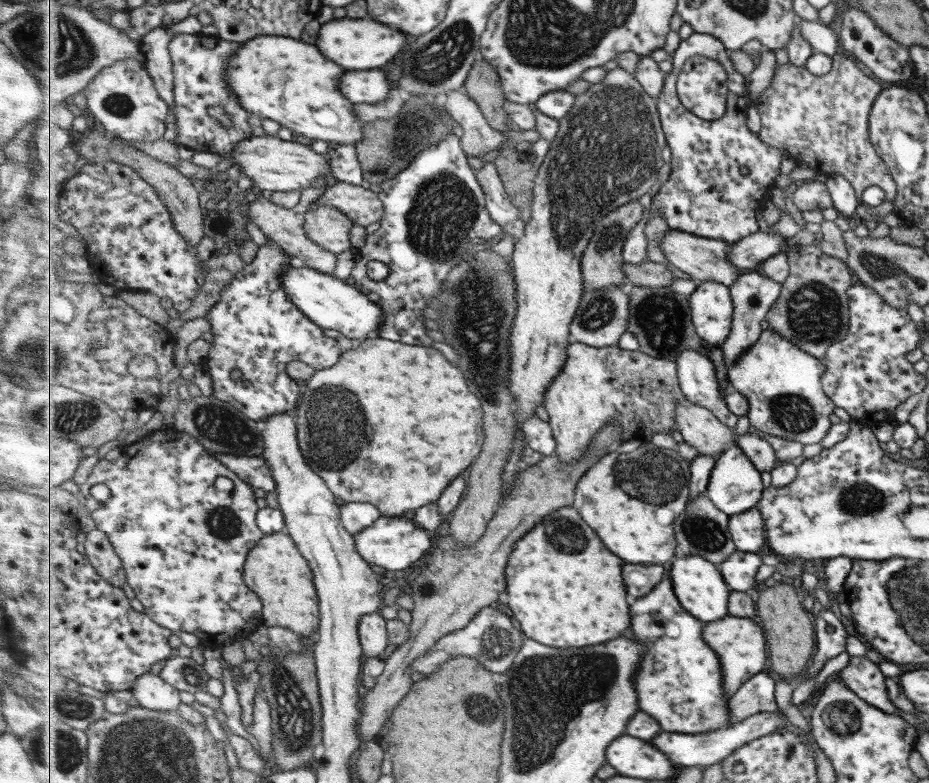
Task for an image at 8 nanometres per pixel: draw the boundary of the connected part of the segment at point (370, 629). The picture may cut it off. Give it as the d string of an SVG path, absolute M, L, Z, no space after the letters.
M379 613L366 615L359 625L359 635L363 651L368 657L379 657L389 646L385 618Z

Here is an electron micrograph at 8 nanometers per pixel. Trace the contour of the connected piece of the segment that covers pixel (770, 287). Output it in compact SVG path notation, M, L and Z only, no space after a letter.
M756 269L739 275L739 278L730 286L730 293L734 304L733 324L731 334L721 345L728 370L731 370L734 362L760 339L764 331L761 322L766 320L770 308L779 300L782 284L765 276L760 269Z

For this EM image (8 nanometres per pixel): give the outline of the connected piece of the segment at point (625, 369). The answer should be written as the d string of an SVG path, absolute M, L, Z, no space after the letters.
M580 342L569 343L567 352L563 372L555 377L547 389L544 400L548 420L558 440L558 464L574 463L579 460L590 449L602 428L609 423L621 423L624 426L624 440L616 442L610 448L610 452L618 449L625 441L648 440L655 432L668 434L669 430L680 430L676 421L676 406L685 397L685 393L680 387L677 362L649 356L641 350L627 350L621 346L595 348Z

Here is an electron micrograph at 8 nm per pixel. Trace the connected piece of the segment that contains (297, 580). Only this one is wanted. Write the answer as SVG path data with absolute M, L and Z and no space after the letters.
M285 532L266 534L246 560L246 584L263 600L266 627L283 626L299 636L313 639L320 629L320 599L315 574L293 537Z

